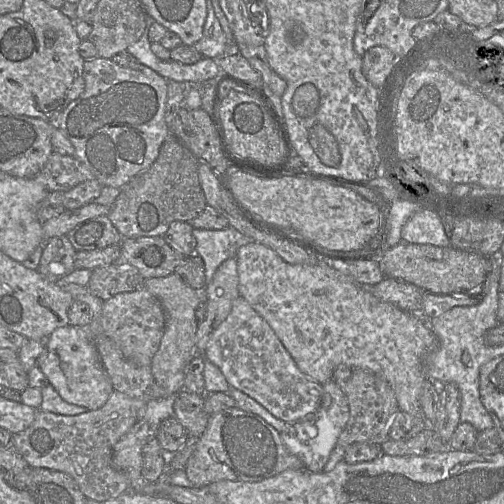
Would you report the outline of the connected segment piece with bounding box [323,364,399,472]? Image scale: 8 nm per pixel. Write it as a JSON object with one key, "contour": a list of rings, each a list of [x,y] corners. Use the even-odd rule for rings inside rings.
{"contour":[[[341,364],[333,372],[332,379],[347,397],[349,404],[348,422],[337,439],[323,471],[334,469],[338,462],[344,460],[346,449],[353,443],[370,443],[380,445],[388,439],[391,422],[399,412],[395,393],[388,382],[373,372],[355,366]]]}

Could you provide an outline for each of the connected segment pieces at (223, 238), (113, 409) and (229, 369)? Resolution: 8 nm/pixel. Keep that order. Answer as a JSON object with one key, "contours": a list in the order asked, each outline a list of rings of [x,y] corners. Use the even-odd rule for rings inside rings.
{"contours":[[[[229,226],[224,229],[193,228],[196,239],[195,254],[204,262],[206,285],[211,282],[218,267],[229,258],[236,258],[238,249],[252,241],[252,238]]],[[[180,371],[168,379],[167,387],[155,382],[142,398],[130,397],[114,390],[101,408],[79,415],[60,415],[38,409],[33,423],[26,430],[13,434],[11,445],[30,467],[47,468],[69,474],[86,498],[98,502],[115,499],[131,490],[131,482],[125,474],[113,467],[114,446],[144,418],[145,406],[149,401],[179,394],[184,389],[184,379],[185,371]]],[[[241,296],[233,301],[228,317],[210,336],[203,357],[221,370],[231,387],[246,393],[286,423],[304,419],[315,413],[320,406],[322,384],[301,372],[270,325]]]]}

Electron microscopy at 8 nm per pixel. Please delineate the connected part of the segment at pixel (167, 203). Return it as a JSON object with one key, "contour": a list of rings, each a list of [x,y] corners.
{"contour":[[[171,133],[153,164],[120,188],[108,218],[125,238],[163,236],[173,221],[190,222],[206,207],[198,176],[199,159]]]}

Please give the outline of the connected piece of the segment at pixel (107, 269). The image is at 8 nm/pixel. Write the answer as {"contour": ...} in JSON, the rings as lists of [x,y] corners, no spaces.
{"contour":[[[113,263],[93,269],[87,286],[95,296],[107,301],[116,294],[144,288],[145,281],[132,265]]]}

